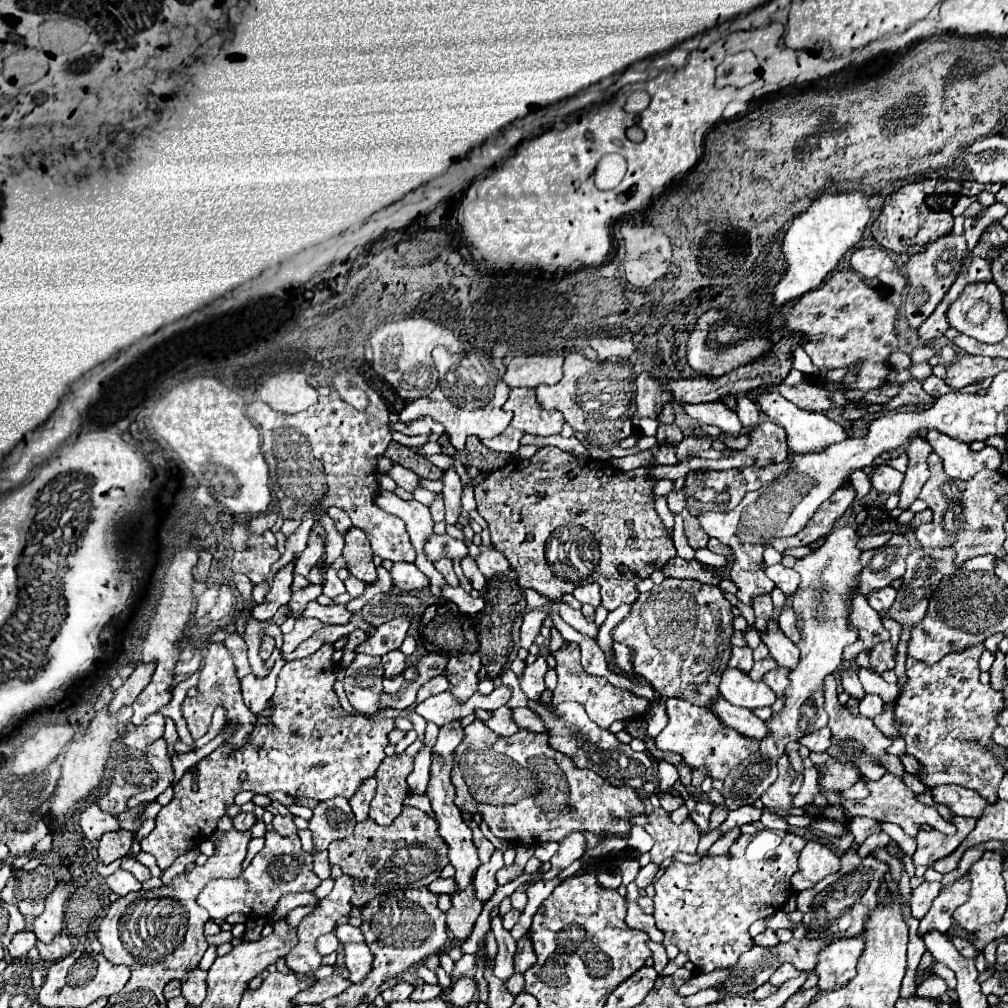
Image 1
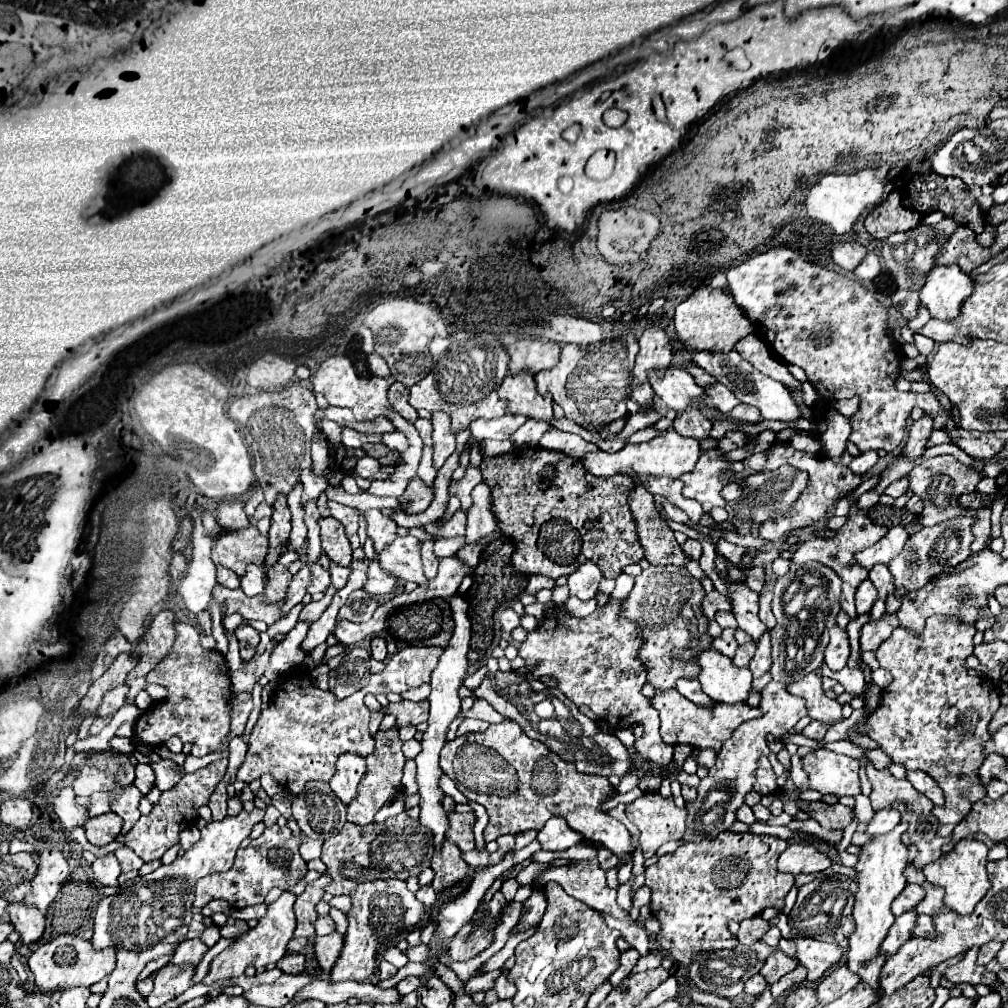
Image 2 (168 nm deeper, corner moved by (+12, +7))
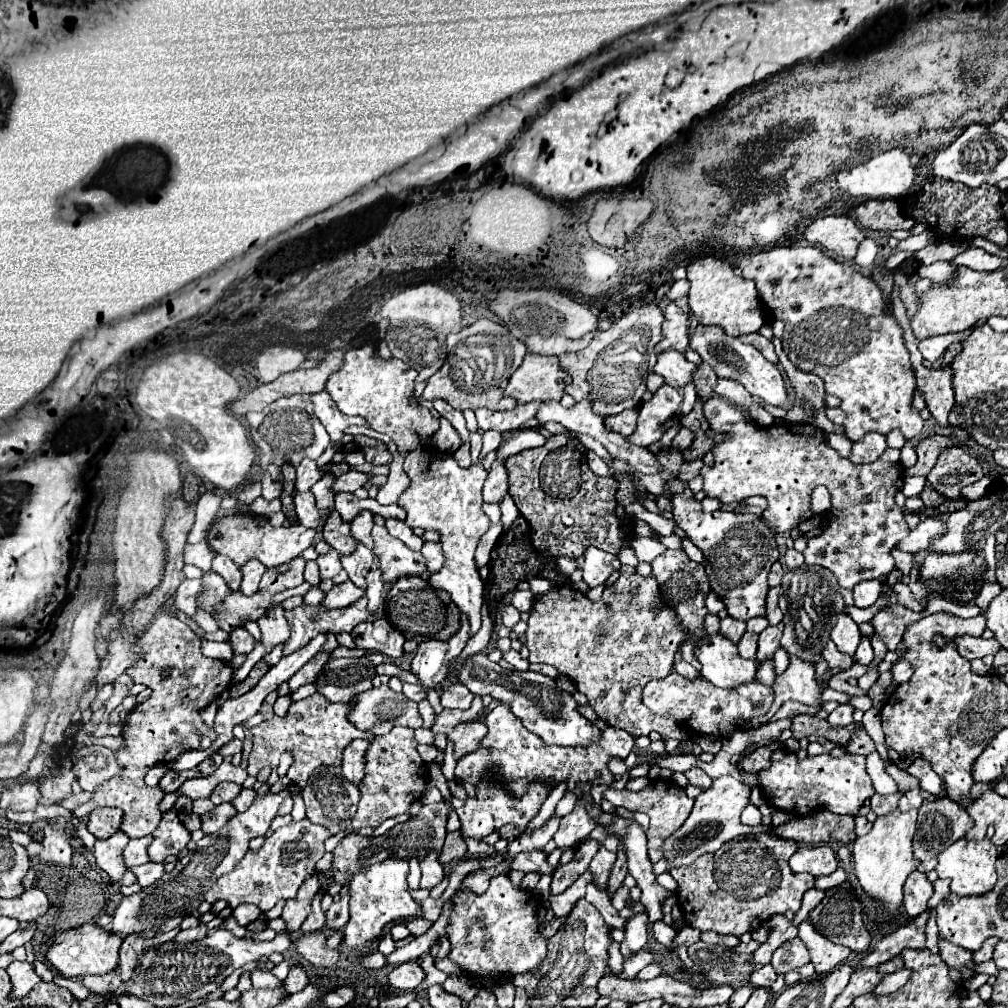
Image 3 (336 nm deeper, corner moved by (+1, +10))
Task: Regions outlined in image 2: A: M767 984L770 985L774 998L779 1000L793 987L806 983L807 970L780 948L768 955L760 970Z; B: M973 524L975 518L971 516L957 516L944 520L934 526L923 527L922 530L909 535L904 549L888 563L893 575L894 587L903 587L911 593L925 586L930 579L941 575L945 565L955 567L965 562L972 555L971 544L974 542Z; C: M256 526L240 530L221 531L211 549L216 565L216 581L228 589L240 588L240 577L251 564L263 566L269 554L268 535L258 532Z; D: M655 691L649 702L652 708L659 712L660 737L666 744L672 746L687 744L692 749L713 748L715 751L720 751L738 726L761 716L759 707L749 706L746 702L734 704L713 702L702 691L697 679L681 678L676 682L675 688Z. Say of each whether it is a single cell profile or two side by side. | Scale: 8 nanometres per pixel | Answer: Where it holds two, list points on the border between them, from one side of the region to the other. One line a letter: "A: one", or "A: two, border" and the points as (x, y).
A: two, border (798, 965), (784, 973), (770, 985)
B: one
C: two, border (216, 565), (224, 565), (239, 577)
D: two, border (674, 688), (699, 705), (705, 704), (708, 706), (713, 703)

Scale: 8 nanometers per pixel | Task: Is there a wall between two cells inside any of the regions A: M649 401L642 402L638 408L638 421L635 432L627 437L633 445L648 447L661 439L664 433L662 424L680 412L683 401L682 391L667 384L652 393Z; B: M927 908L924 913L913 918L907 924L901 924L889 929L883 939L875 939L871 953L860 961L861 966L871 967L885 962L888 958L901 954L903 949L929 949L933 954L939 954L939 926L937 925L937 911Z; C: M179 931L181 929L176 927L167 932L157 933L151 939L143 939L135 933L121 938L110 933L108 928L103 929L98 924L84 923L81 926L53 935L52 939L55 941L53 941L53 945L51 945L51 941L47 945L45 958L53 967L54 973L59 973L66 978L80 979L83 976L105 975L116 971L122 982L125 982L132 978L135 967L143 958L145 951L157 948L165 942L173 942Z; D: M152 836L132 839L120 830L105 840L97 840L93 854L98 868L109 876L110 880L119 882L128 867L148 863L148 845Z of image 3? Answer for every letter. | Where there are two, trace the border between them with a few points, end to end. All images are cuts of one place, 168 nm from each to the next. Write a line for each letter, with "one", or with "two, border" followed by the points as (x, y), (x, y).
A: one
B: two, border (930, 909), (924, 929), (926, 936), (924, 944), (926, 947)
C: two, border (123, 938), (118, 950), (118, 963), (114, 968), (115, 970)
D: two, border (130, 838), (122, 851), (124, 864), (127, 868)

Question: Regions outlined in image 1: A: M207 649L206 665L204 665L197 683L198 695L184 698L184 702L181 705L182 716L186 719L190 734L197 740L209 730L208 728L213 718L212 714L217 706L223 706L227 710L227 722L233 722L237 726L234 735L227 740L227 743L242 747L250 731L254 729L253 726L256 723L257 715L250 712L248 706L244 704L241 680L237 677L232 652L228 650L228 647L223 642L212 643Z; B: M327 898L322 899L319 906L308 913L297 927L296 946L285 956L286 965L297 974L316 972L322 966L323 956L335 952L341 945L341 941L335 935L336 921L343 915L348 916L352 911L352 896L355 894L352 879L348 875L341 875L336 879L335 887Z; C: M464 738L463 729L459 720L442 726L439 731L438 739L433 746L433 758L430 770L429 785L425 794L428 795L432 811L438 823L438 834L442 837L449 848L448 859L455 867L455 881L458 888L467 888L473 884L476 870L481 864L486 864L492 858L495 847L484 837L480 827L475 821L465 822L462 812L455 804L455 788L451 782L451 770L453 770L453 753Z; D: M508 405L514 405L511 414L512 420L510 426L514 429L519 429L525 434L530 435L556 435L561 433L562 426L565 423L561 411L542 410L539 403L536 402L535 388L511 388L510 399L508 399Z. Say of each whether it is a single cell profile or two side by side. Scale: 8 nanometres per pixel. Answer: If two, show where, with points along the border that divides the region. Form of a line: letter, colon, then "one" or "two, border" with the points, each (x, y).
A: one
B: two, border (334, 930), (326, 932), (316, 941), (316, 950), (322, 956)
C: two, border (467, 822), (471, 831), (473, 845), (477, 850), (477, 857), (481, 863)
D: one

